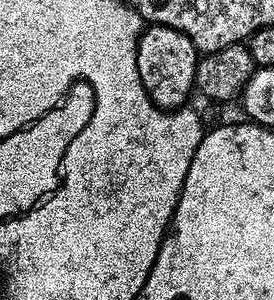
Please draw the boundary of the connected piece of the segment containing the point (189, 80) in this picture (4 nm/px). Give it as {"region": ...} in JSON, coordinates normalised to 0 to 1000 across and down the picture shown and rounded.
{"region":[[[584,77],[526,87],[500,150],[500,243],[515,257],[515,283],[529,283],[529,310],[544,310],[569,357],[588,357],[602,370],[635,370],[679,347],[668,340],[712,303],[712,247],[730,193],[730,170],[712,160],[704,137],[690,137],[690,123],[675,123],[675,110]]]}

